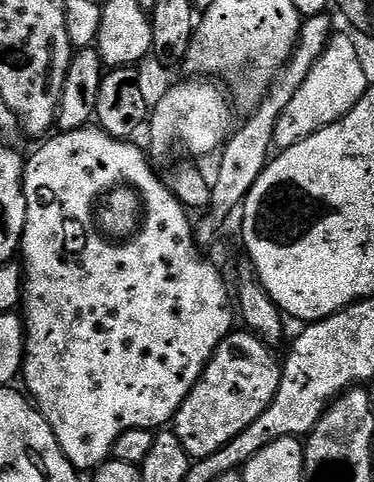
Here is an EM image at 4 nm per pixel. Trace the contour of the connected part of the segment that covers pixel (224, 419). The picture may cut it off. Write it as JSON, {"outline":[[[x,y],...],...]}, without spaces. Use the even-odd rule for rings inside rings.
{"outline":[[[245,329],[234,330],[218,345],[212,361],[205,366],[200,381],[193,386],[171,424],[190,460],[223,449],[223,445],[239,437],[255,417],[268,409],[281,380],[282,364],[273,355],[276,354],[266,343]]]}

